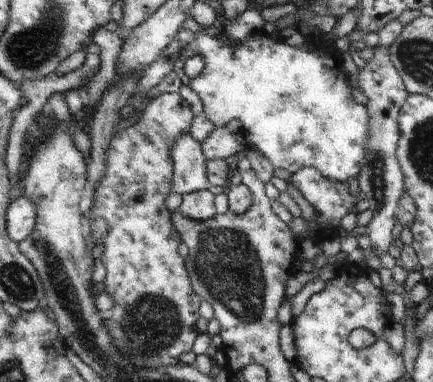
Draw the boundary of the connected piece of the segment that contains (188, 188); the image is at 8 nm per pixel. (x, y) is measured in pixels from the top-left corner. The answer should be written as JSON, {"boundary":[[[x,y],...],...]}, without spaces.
{"boundary":[[[190,135],[177,138],[170,158],[174,169],[172,192],[187,195],[211,187],[201,146]]]}

